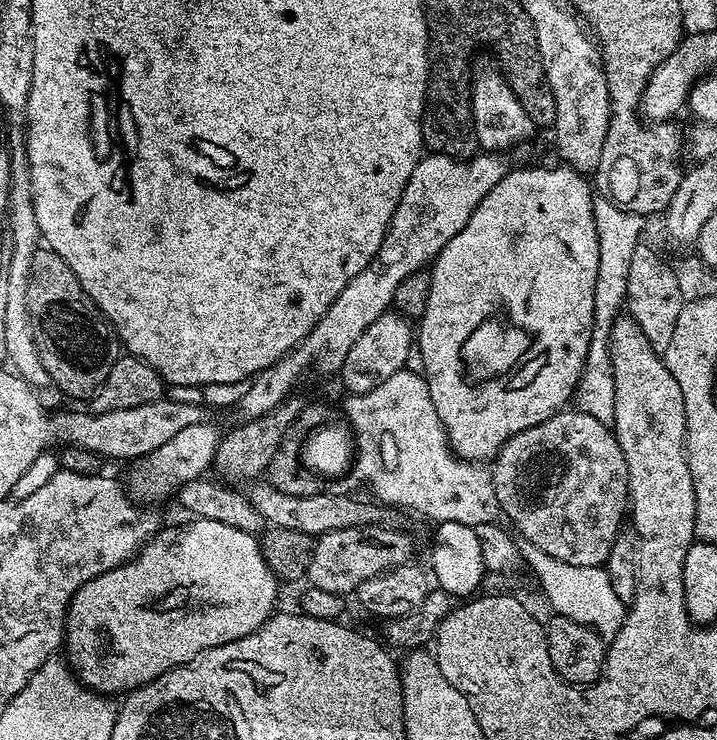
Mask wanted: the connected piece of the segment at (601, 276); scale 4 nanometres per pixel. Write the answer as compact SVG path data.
M596 198L592 201L594 224L598 226L598 282L594 284L594 326L591 330L590 350L586 354L586 362L574 397L574 400L582 400L579 411L590 410L594 418L598 418L598 406L602 402L610 402L614 376L608 353L608 335L625 305L631 259L634 249L642 242L642 228L646 224L645 217L636 216L633 212L618 207L610 198L603 199Z

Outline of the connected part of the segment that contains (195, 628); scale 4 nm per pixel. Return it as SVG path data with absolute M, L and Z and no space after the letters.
M189 521L181 528L165 527L157 532L133 560L86 582L74 594L68 607L66 660L84 687L101 694L134 692L203 652L254 634L277 611L278 581L262 554L259 539L222 522Z

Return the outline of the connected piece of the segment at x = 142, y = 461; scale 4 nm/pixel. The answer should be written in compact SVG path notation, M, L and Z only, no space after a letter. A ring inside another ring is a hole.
M208 423L186 426L186 430L174 434L174 438L170 438L163 446L158 446L158 450L150 450L150 454L131 461L129 468L132 469L128 472L126 488L133 500L152 506L155 505L155 500L175 497L180 488L186 486L186 482L201 479L207 473L204 471L213 467L222 432Z

